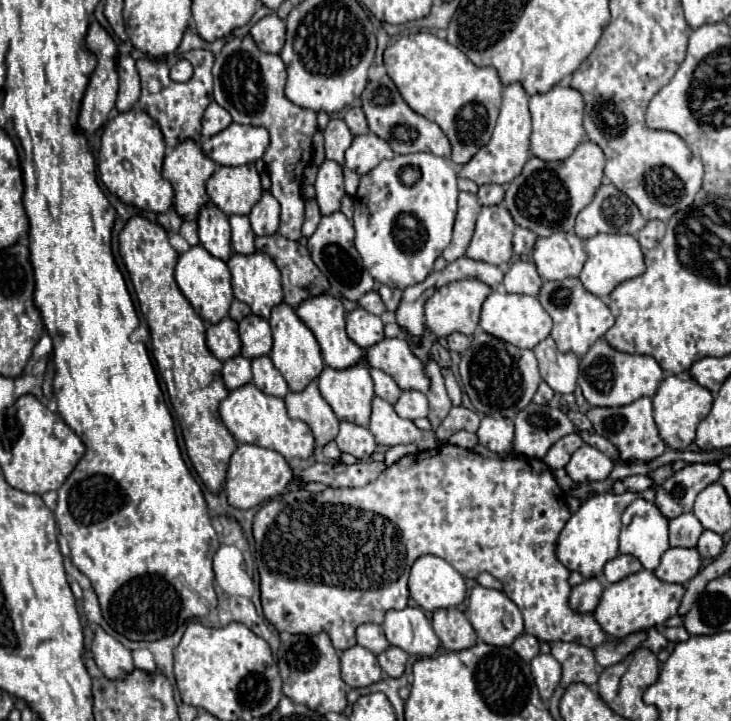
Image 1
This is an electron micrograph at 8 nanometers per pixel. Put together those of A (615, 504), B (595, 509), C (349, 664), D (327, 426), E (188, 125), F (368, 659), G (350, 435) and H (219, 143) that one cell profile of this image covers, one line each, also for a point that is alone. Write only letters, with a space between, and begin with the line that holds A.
A B
C F
D
E
G
H

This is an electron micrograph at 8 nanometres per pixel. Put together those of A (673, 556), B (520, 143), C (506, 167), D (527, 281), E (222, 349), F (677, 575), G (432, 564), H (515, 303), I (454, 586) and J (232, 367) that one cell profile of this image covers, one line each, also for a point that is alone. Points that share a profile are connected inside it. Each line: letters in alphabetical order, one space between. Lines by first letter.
A F
B C
D
E
G I
H
J

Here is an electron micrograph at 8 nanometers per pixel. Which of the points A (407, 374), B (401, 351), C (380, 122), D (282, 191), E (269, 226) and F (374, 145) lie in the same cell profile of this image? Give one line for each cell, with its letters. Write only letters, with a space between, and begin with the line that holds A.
A B
C
D
E
F

